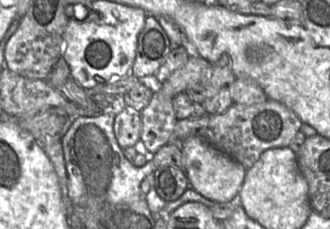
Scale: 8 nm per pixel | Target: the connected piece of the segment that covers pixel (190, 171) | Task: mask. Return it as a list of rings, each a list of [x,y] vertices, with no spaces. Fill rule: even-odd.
[[[200,136],[185,139],[181,151],[189,185],[199,194],[219,203],[230,202],[238,196],[247,171],[242,164],[208,144]]]

